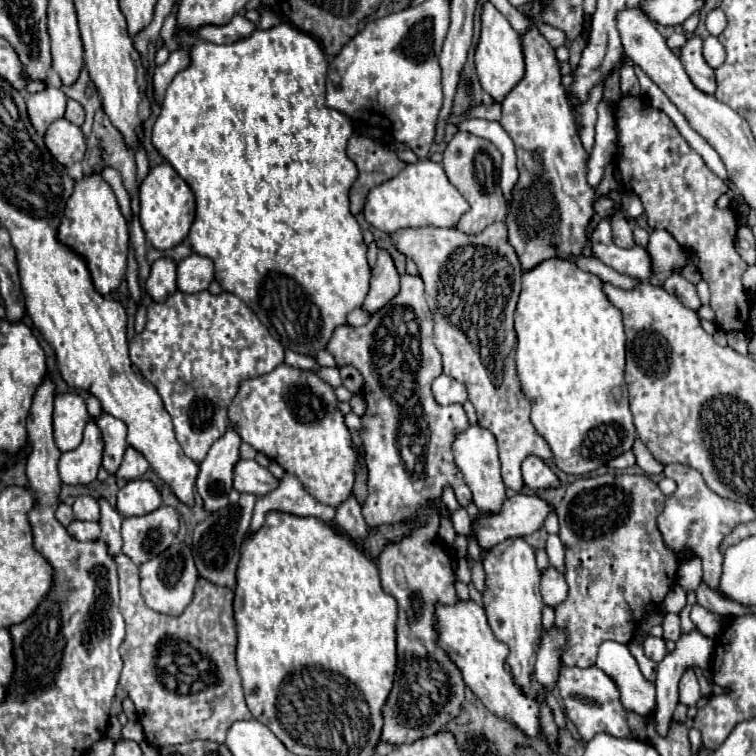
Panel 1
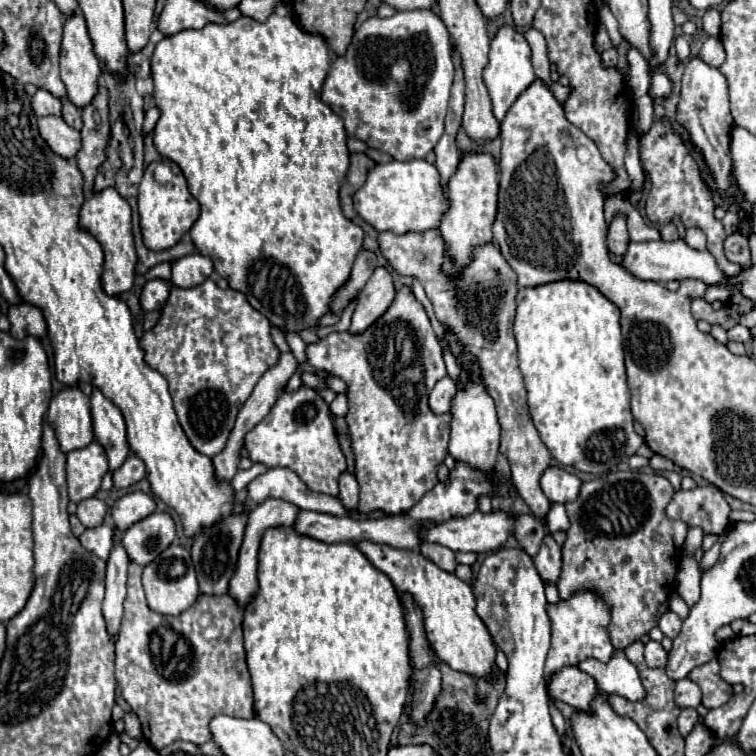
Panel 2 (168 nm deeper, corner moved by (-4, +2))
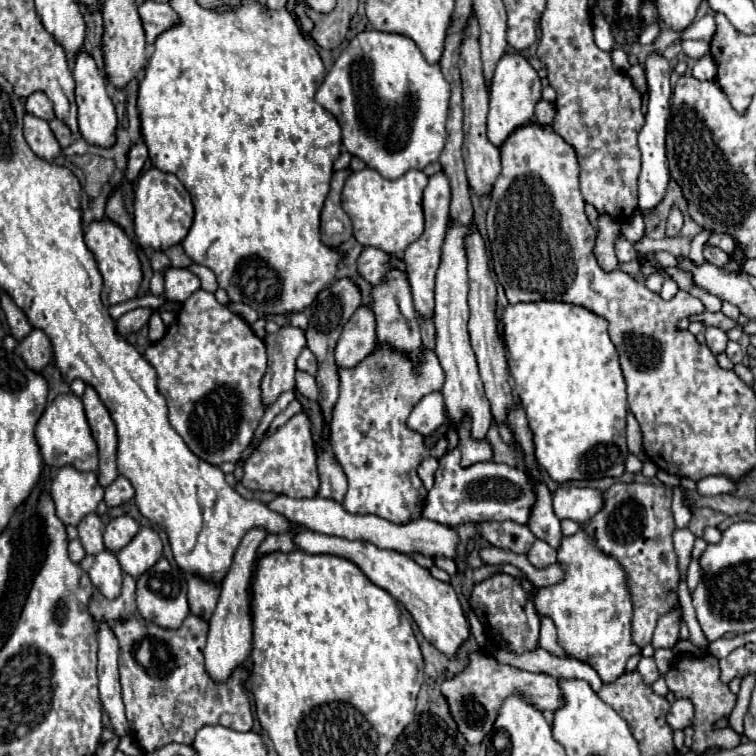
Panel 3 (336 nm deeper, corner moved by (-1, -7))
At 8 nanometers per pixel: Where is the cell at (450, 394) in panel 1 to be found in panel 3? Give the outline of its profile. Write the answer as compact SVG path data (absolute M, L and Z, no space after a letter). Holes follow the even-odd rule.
M431 392L413 408L407 418L407 426L419 434L431 434L443 424L443 396L441 392Z

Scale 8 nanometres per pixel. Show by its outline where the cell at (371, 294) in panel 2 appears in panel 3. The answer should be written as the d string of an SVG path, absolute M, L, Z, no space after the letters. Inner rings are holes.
M363 306L351 316L341 332L335 348L335 364L339 368L355 368L371 354L375 346L375 316L367 306Z

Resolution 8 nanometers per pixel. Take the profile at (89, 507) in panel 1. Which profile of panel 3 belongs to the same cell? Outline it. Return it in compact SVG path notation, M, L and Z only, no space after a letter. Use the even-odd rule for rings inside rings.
M97 514L85 516L77 526L77 530L79 530L79 540L89 556L93 556L95 552L103 552L105 546L101 536L101 518Z

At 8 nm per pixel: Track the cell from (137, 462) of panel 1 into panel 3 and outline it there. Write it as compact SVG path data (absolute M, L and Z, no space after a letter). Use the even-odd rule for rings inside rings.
M119 476L115 482L111 482L107 488L105 488L105 504L107 508L113 508L113 506L121 506L125 504L127 500L131 500L135 494L131 482L123 476Z

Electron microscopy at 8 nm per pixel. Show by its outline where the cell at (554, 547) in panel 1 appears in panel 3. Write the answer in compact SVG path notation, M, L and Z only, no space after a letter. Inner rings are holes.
M581 526L573 536L563 538L557 552L557 564L565 572L563 580L559 584L539 588L535 594L535 606L555 622L557 640L563 650L593 666L601 680L611 684L623 674L625 662L633 654L641 652L641 648L632 642L633 602L629 598L623 566L613 556L607 556L597 548L595 538L587 534L585 526Z

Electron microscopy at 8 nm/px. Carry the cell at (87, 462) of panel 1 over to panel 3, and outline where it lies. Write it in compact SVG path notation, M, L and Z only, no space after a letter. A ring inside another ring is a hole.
M65 466L51 484L51 498L59 520L65 526L77 526L87 514L97 512L103 488L97 484L97 472L79 472L73 466Z

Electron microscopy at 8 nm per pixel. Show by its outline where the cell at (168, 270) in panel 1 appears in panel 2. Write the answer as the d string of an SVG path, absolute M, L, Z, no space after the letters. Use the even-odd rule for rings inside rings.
M152 279L144 285L144 291L142 291L142 297L140 297L140 303L142 303L142 309L144 311L158 311L168 295L170 295L170 289L172 289L172 283L168 279Z

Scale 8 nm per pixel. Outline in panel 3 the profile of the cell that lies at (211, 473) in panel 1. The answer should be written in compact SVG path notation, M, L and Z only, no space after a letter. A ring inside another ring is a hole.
M285 326L275 334L265 336L269 366L263 378L263 402L273 404L281 392L295 388L295 360L305 348L305 332Z

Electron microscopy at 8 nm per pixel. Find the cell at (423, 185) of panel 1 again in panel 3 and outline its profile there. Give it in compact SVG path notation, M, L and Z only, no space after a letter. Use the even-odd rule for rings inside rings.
M371 168L351 172L341 192L341 206L353 222L353 236L363 246L379 248L401 256L405 248L423 234L423 190L427 176L421 170L409 170L397 180L387 180Z

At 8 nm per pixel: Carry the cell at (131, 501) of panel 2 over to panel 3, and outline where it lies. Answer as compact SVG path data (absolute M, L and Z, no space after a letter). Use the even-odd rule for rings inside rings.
M119 516L105 526L103 544L109 552L117 554L119 548L123 548L125 544L131 542L131 538L137 534L137 530L139 530L139 524L131 516Z

